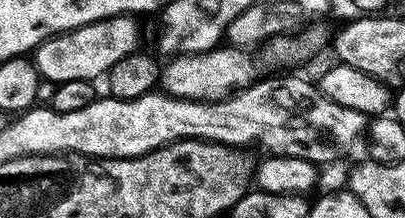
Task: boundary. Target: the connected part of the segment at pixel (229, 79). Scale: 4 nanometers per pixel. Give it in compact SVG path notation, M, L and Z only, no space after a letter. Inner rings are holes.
M218 47L209 49L205 53L182 53L174 56L170 65L166 64L161 70L160 88L171 97L181 97L185 101L221 101L225 97L231 97L240 93L242 89L249 88L258 80L257 65L248 57L246 50L241 47Z

